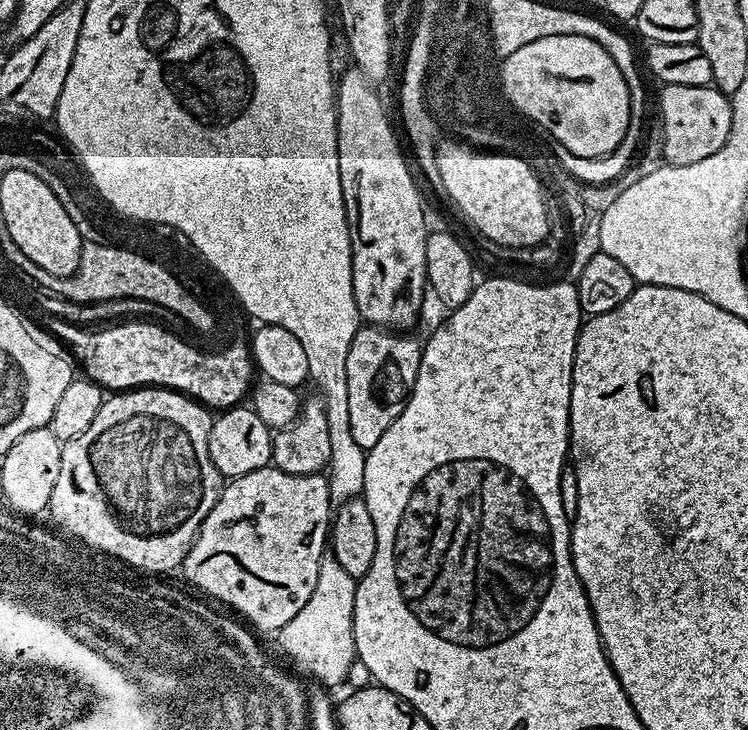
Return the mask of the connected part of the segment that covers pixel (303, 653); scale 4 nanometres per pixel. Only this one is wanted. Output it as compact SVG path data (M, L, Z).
M326 554L318 566L318 582L310 602L286 622L278 633L280 648L305 672L324 684L340 684L357 659L354 642L354 598L357 577L346 574L342 565L331 554Z

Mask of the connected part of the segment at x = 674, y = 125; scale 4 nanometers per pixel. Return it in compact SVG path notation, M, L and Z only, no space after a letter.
M667 85L660 96L660 116L665 128L665 161L678 166L690 166L710 158L726 142L732 121L732 101L715 86Z

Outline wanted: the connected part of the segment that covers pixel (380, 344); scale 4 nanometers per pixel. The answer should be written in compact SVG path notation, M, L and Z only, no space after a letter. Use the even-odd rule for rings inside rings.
M361 326L346 358L346 394L350 394L350 431L365 450L378 446L382 434L402 414L418 378L421 341L396 330Z

